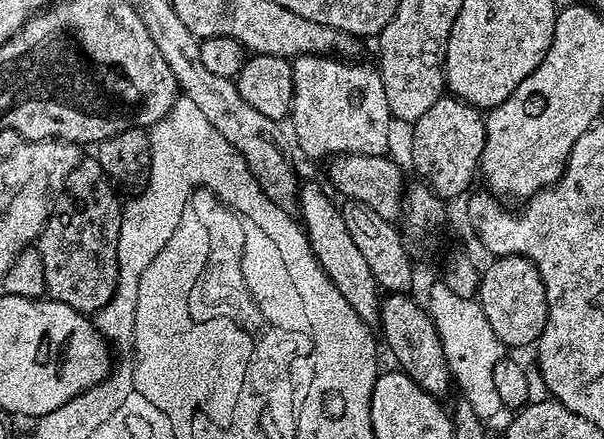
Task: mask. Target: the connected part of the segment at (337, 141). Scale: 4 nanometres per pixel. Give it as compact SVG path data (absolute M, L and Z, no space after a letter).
M331 55L326 56L297 56L291 61L293 74L293 94L292 94L292 110L290 113L290 121L292 120L292 132L296 135L296 140L300 143L300 148L308 156L325 156L331 158L341 154L366 154L367 156L383 156L389 151L388 143L392 140L392 124L394 125L394 117L390 106L386 102L386 90L382 86L382 78L379 71L375 67L372 68L368 64L356 64L360 62L349 62L344 58L333 58Z

